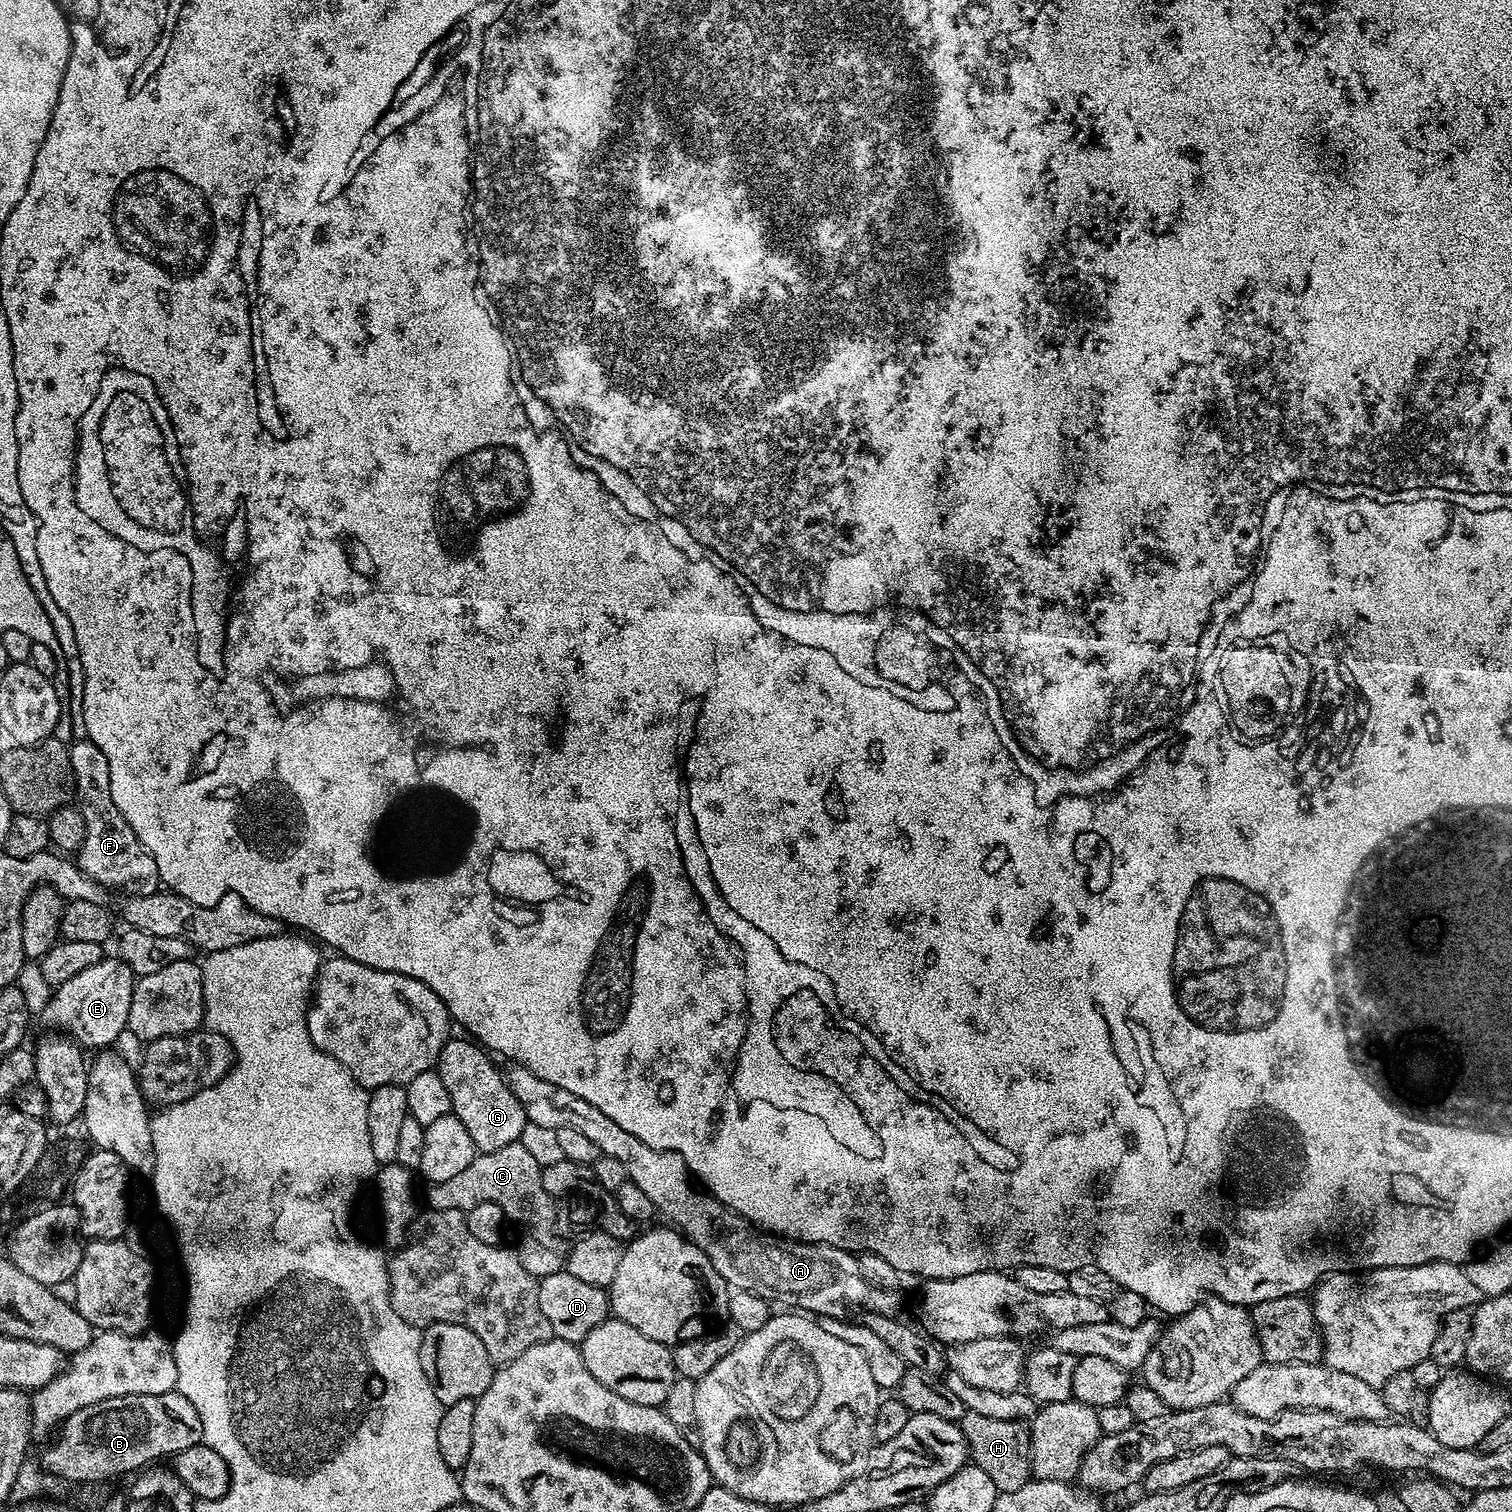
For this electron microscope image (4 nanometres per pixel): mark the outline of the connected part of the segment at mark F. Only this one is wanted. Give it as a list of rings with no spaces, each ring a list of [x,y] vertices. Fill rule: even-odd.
[[[81,738],[76,745],[73,743],[68,753],[74,774],[74,796],[86,822],[86,838],[78,853],[80,869],[101,889],[136,892],[132,894],[137,897],[153,896],[162,884],[158,866],[146,846],[142,846],[138,834],[134,834],[130,822],[122,818],[122,810],[114,806],[110,790],[110,766],[106,754],[102,754],[102,750],[98,750],[98,746],[94,746],[87,738]]]

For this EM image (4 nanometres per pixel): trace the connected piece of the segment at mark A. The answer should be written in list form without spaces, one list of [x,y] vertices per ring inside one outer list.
[[[509,1068],[512,1069],[506,1072],[508,1085],[514,1098],[522,1102],[528,1122],[555,1129],[579,1130],[586,1134],[586,1138],[590,1138],[590,1142],[594,1142],[594,1146],[598,1146],[601,1157],[616,1158],[624,1167],[627,1179],[650,1198],[655,1211],[660,1216],[664,1215],[668,1219],[665,1221],[675,1225],[699,1251],[701,1248],[705,1258],[712,1263],[713,1270],[726,1283],[733,1284],[733,1289],[753,1292],[769,1302],[781,1300],[784,1304],[793,1304],[796,1307],[793,1309],[808,1314],[832,1314],[840,1310],[836,1308],[844,1307],[865,1308],[883,1318],[897,1315],[897,1293],[871,1288],[862,1278],[853,1253],[843,1248],[803,1242],[779,1244],[776,1241],[779,1239],[761,1234],[743,1216],[727,1208],[715,1196],[701,1191],[677,1152],[660,1152],[646,1146],[646,1142],[622,1130],[618,1122],[606,1118],[602,1110],[594,1110],[590,1102],[582,1102],[582,1098],[570,1094],[570,1090],[562,1090],[562,1086],[554,1086],[554,1082],[546,1082],[546,1078],[538,1078],[538,1074],[530,1074],[528,1068]]]

